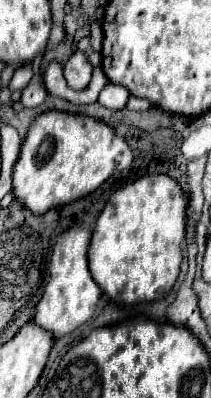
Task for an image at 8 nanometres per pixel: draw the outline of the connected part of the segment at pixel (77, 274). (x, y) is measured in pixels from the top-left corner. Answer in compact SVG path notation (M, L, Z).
M74 226L68 232L64 232L58 238L58 242L54 244L48 284L44 288L44 296L38 302L36 314L34 314L34 322L40 328L52 332L54 338L62 338L62 336L74 332L78 326L82 326L94 314L94 306L102 294L100 286L94 282L94 278L90 276L90 270L88 270L90 236L92 236L90 230L86 230L82 226Z

